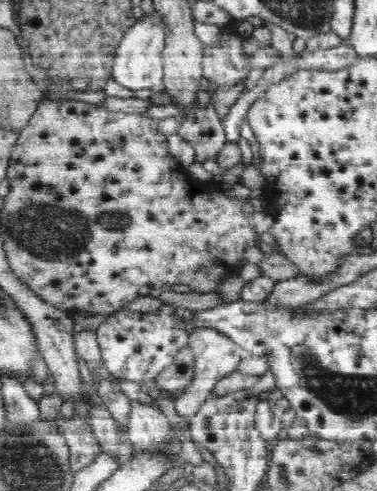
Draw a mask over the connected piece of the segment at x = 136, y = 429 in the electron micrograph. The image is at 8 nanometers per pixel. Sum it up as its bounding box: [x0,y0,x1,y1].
[127,401,171,450]

